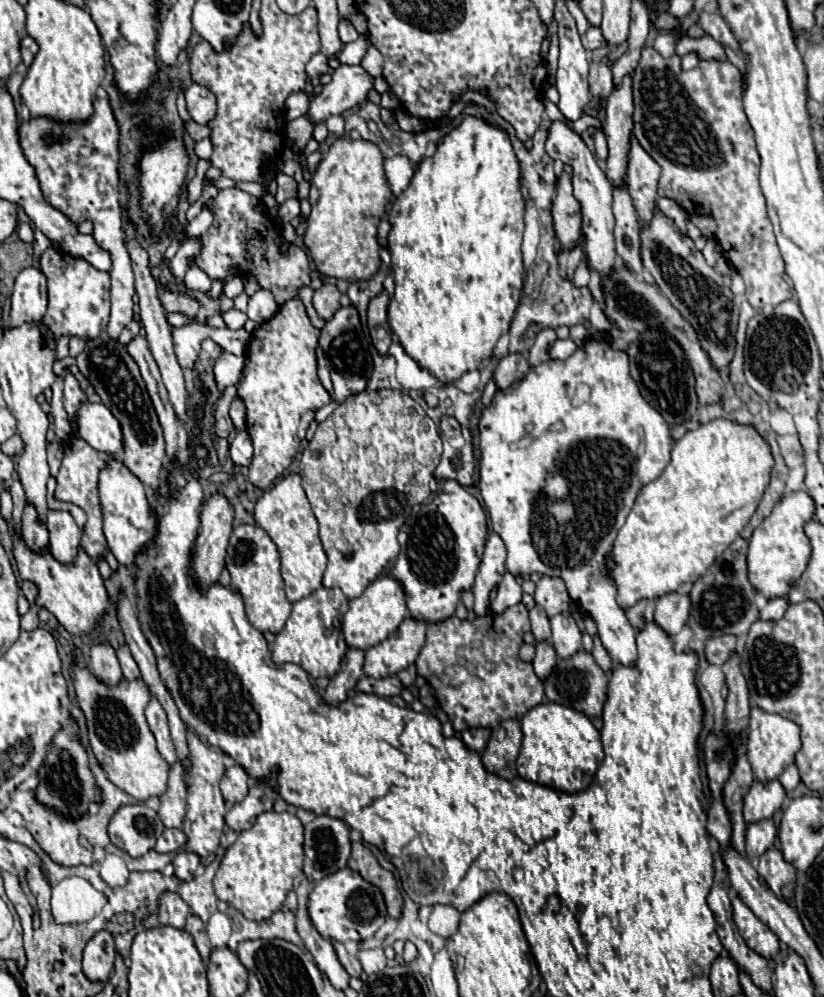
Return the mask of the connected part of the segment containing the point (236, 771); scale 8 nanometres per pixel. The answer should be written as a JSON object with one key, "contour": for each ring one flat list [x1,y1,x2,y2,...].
{"contour":[[234,765,226,769,222,781,220,781,222,795,228,803,240,803,248,795,248,775,242,767]]}

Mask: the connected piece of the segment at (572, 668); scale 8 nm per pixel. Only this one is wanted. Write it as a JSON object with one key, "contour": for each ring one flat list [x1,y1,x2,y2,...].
{"contour":[[580,649,576,655,568,657,568,659,558,659,556,667,552,669,552,673,544,681,548,701,572,707,576,711,586,713,588,717,596,717,596,715,602,713,604,695,606,695,606,683,608,683,608,675,594,661,592,653,588,653,584,649]]}

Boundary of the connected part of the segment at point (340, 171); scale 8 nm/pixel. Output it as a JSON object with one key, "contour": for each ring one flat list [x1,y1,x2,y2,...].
{"contour":[[340,137,340,139,336,139,336,141,330,145,328,155,318,163,318,167,316,167,314,173,312,173,310,195,308,195,308,201,310,201,310,205,312,205,312,213,310,213,310,219,308,219,308,229,306,229,306,233,304,233,304,245,306,245,308,253,310,253,310,257,314,259,316,269,318,269,322,275,336,277,336,279,370,279,370,277,378,271,378,267,380,267,380,255,378,255,380,247,378,247,378,241,376,241,376,229,378,229,382,211,384,211,386,203,390,201,390,197,392,197,392,191,390,191,390,185,388,185,386,175,384,175,384,157,382,157,380,149,378,149,374,143,364,141,364,139,354,141,354,139,350,139,350,137]]}

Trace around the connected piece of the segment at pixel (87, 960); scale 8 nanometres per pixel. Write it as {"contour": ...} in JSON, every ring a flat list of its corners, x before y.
{"contour":[[98,931,84,949,82,969,90,981,106,981,116,957,114,937,108,931]]}

